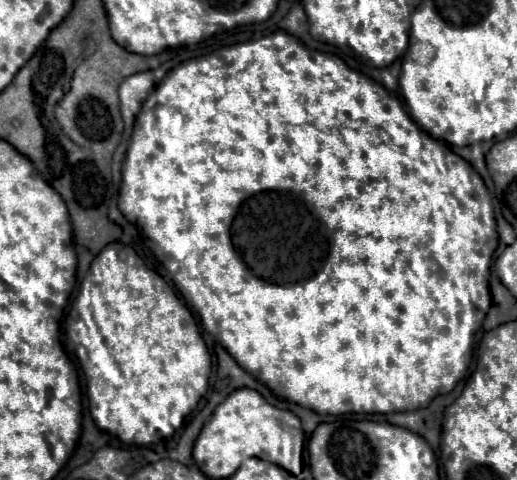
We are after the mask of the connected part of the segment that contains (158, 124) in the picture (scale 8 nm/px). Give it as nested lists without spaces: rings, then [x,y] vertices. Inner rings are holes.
[[[286,32],[223,47],[208,56],[184,62],[166,74],[136,118],[122,168],[118,208],[136,224],[156,258],[170,272],[188,306],[200,316],[202,328],[278,398],[286,398],[318,414],[386,414],[428,406],[436,394],[450,392],[450,384],[456,384],[466,374],[475,332],[492,305],[488,276],[499,240],[489,193],[478,172],[454,154],[448,144],[420,130],[404,112],[400,100],[382,84],[350,70],[338,56],[308,50],[298,38]]]

